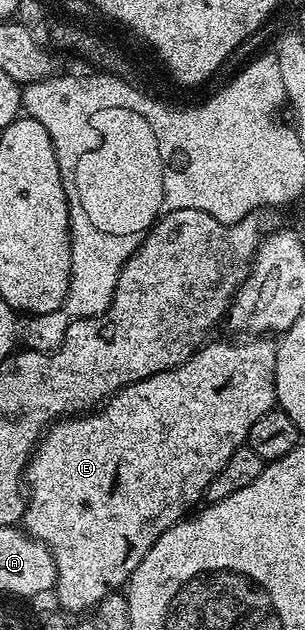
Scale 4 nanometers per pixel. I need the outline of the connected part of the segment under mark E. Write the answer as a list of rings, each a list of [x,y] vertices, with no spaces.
[[[253,336],[248,340],[237,340],[241,342],[213,342],[202,345],[201,349],[197,350],[192,358],[188,358],[182,366],[176,366],[170,370],[164,370],[158,374],[147,376],[143,380],[139,380],[130,386],[124,386],[117,391],[112,398],[108,399],[100,408],[94,409],[92,412],[82,412],[76,416],[66,416],[50,425],[42,434],[40,442],[34,448],[33,454],[29,458],[29,464],[25,468],[25,477],[23,479],[24,489],[27,491],[25,499],[25,516],[23,519],[23,529],[26,534],[30,534],[35,540],[42,542],[51,552],[51,556],[55,560],[55,568],[57,569],[57,591],[61,593],[61,601],[69,607],[87,607],[92,611],[94,607],[104,600],[113,591],[120,591],[122,587],[128,583],[129,577],[135,572],[135,568],[139,568],[139,560],[143,560],[143,556],[147,556],[147,552],[151,548],[151,544],[155,544],[155,540],[159,540],[159,536],[163,536],[163,532],[167,532],[167,528],[171,528],[176,522],[180,522],[186,517],[205,498],[205,490],[211,484],[211,480],[215,480],[215,476],[219,472],[223,472],[223,468],[227,464],[227,460],[231,460],[231,456],[240,446],[246,445],[249,440],[251,427],[255,425],[255,420],[259,420],[259,416],[263,416],[266,412],[274,409],[277,402],[277,381],[275,380],[275,364],[277,363],[277,342],[269,336]]]

